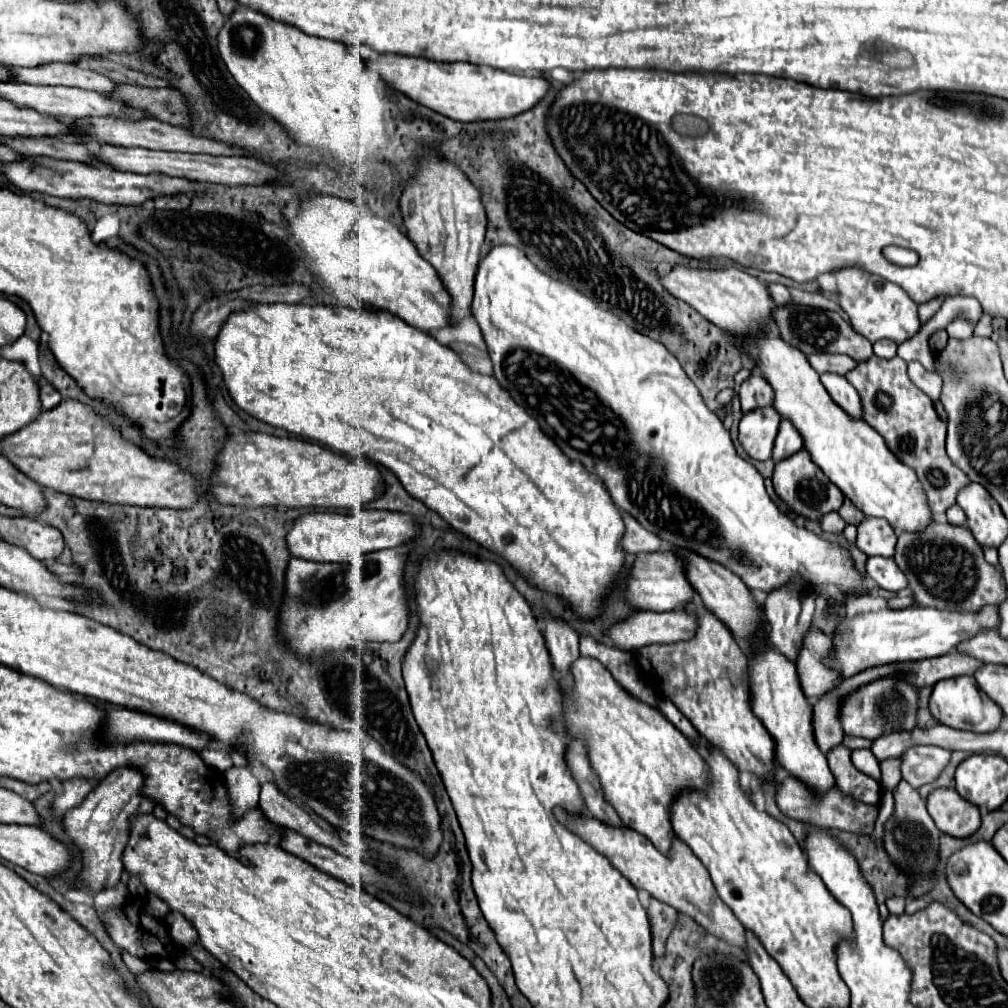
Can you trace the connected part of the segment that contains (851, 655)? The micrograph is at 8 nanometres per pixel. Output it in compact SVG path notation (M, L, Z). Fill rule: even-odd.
M989 605L979 613L951 613L939 609L881 609L877 613L861 613L853 619L845 619L833 637L835 659L829 659L827 665L841 671L847 679L867 667L889 665L899 661L919 661L925 657L941 657L955 649L955 645L971 639L975 633L987 629L999 629L1001 617L999 607Z

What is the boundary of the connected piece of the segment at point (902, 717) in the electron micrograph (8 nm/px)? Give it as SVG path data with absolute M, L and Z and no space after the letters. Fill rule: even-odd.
M887 677L863 685L853 695L849 695L841 707L841 723L847 735L865 737L875 741L883 733L897 729L913 729L917 715L917 691L911 683L899 681L897 677Z

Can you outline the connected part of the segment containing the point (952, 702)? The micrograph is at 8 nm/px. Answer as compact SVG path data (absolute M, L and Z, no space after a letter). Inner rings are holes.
M953 677L953 679L943 679L935 683L933 693L929 697L929 709L931 715L947 727L961 729L961 731L973 731L973 733L991 733L999 727L1003 711L993 703L977 685L973 677Z

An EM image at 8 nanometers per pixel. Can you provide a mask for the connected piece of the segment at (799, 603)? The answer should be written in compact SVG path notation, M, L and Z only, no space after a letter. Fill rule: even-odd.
M785 589L785 591L773 591L765 599L765 619L769 625L769 641L773 647L785 655L789 661L795 663L795 649L803 645L803 633L807 633L813 613L815 613L815 597L811 595L801 595L797 589Z

